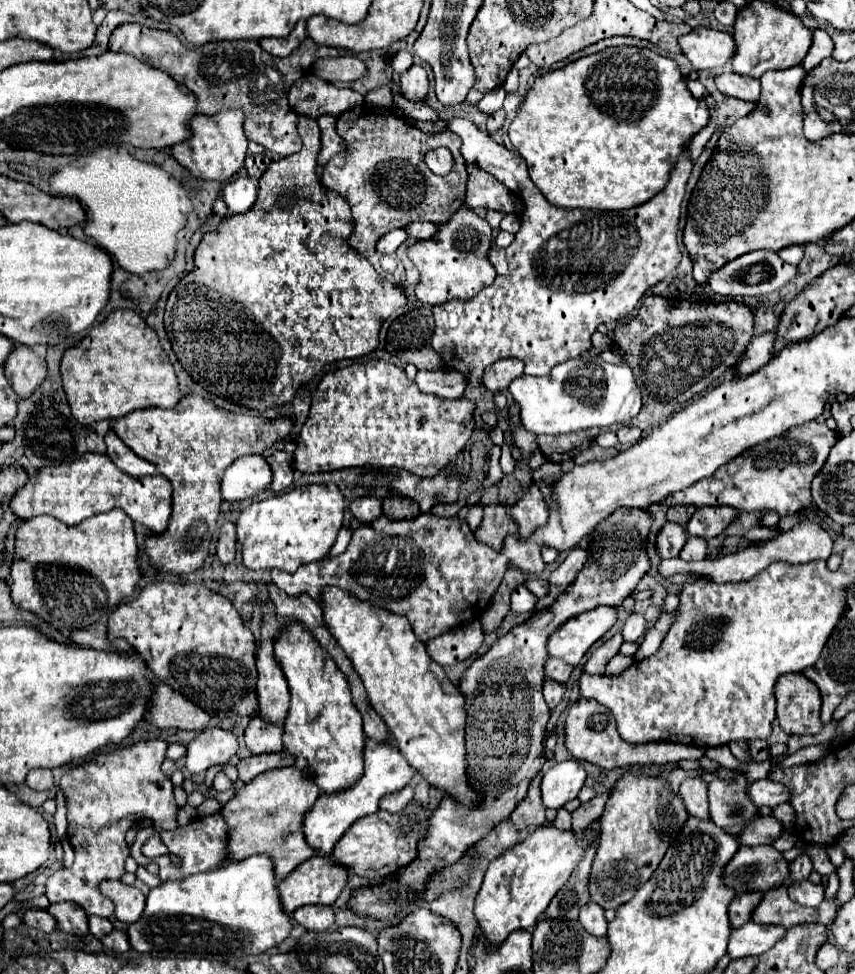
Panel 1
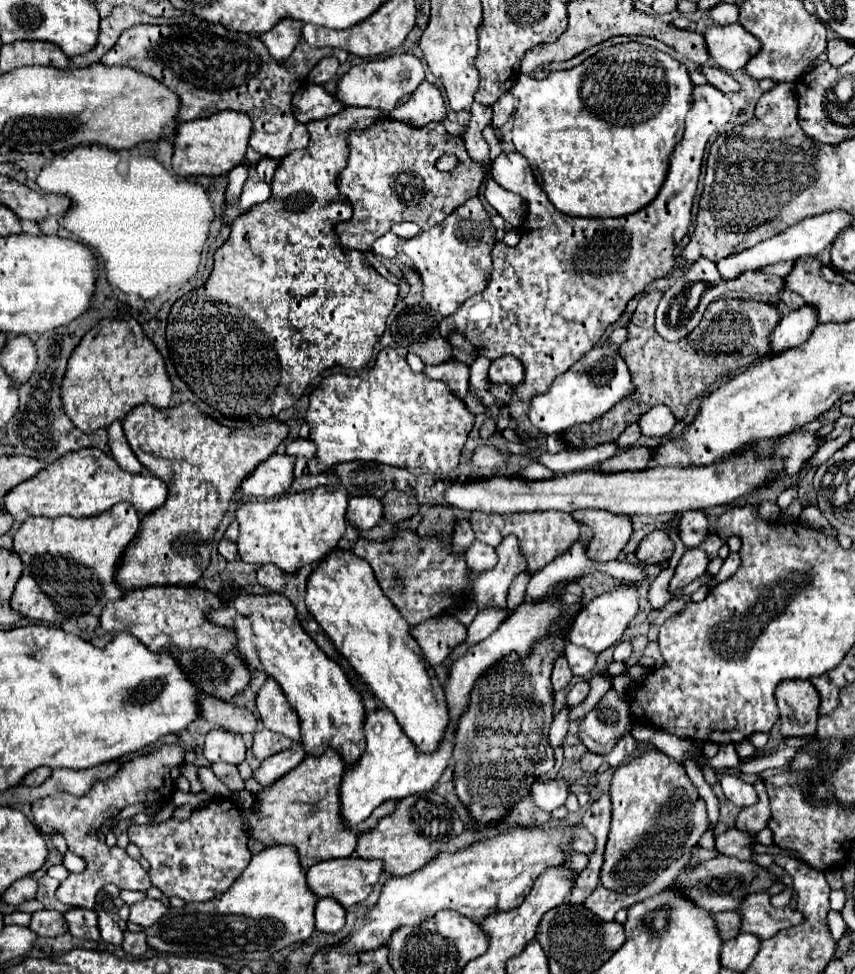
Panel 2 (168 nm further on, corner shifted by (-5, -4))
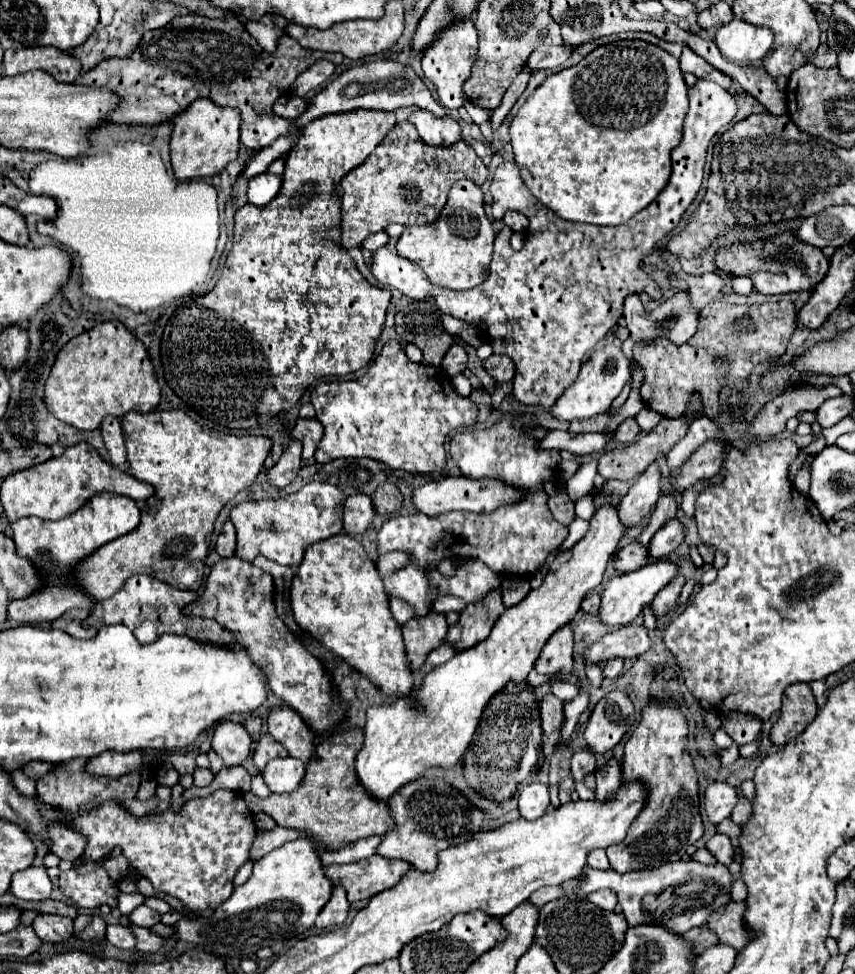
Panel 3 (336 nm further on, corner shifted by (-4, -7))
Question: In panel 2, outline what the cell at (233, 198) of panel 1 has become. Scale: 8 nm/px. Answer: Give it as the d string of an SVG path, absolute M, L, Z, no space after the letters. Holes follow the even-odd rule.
M247 178L247 182L243 184L243 192L241 192L241 198L239 198L239 206L241 206L241 212L247 212L247 208L253 208L255 204L261 204L261 202L267 202L271 196L271 188L267 182L259 180L259 178Z

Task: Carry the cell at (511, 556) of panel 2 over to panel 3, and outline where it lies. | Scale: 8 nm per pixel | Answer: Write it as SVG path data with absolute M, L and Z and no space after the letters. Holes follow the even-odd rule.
M494 591L486 603L474 603L474 607L466 605L466 609L460 613L458 623L448 629L444 643L454 647L456 653L474 647L490 635L492 625L504 613L504 609L506 607L502 605L500 591Z

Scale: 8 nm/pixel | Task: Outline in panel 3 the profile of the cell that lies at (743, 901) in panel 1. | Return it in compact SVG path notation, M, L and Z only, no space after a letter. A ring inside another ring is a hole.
M704 925L686 931L682 937L692 945L694 953L702 953L704 949L708 949L708 947L712 947L712 945L718 943L718 937L712 931L706 931Z

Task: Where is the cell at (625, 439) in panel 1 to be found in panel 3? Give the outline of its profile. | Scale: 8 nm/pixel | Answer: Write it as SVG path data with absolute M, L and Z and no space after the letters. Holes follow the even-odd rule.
M630 417L630 419L624 419L624 421L618 425L614 439L616 439L616 443L620 443L620 445L628 445L628 443L632 443L632 441L638 437L638 433L640 433L640 427L638 427L636 419Z

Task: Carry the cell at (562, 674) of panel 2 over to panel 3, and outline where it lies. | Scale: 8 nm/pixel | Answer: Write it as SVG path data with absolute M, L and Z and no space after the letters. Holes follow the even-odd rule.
M570 625L560 627L552 637L550 643L542 649L538 657L536 671L542 675L552 673L570 673L572 671L572 645L574 645L574 631Z

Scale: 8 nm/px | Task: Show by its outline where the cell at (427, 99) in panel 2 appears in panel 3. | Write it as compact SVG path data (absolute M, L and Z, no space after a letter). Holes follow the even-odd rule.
M418 109L408 119L410 119L410 123L416 125L422 141L432 147L450 147L462 139L460 125L452 117L438 119L434 115L430 115L428 111Z

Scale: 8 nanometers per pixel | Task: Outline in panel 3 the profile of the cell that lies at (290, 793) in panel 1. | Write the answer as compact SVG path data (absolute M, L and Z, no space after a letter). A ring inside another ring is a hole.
M360 727L334 733L316 747L318 759L308 763L306 779L294 793L272 793L266 799L248 795L254 813L268 813L280 827L304 829L316 835L316 849L342 849L360 837L384 835L394 829L394 819L386 801L374 799L358 781L354 759L362 749L364 735Z

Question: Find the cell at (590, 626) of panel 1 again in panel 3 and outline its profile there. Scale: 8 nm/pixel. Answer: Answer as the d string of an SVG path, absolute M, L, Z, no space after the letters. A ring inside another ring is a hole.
M658 559L658 561L650 561L646 565L642 565L640 569L636 571L630 571L630 573L622 573L622 575L616 575L612 577L606 585L604 585L604 591L602 591L602 605L600 605L600 619L618 629L618 627L624 627L624 625L630 625L646 605L652 603L652 599L656 597L656 593L666 587L676 575L678 575L680 567L668 559Z

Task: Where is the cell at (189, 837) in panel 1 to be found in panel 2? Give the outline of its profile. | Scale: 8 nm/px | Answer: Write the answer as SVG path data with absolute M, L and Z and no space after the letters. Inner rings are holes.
M213 800L183 822L171 818L159 826L131 826L129 840L137 844L141 856L149 860L151 884L165 896L179 896L185 902L203 902L209 896L219 896L251 860L241 810L233 800Z

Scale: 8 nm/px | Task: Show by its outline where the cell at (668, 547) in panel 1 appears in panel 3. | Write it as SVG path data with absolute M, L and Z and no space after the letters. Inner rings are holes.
M630 543L612 557L612 567L622 573L634 571L634 569L642 567L644 563L648 563L646 561L646 547L640 543Z

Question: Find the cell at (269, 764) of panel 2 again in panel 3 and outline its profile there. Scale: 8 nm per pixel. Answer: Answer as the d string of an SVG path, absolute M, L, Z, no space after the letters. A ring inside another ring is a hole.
M294 757L276 759L268 763L262 771L262 777L272 793L288 793L300 787L306 773L306 765Z

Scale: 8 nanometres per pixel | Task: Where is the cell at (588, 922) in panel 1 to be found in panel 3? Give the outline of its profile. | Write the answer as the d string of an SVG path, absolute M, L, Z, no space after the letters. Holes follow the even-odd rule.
M610 889L594 891L594 893L588 895L588 899L590 899L590 903L594 903L596 907L602 907L602 909L606 909L606 911L614 911L614 907L616 907L616 903L618 903L614 891L610 891Z

